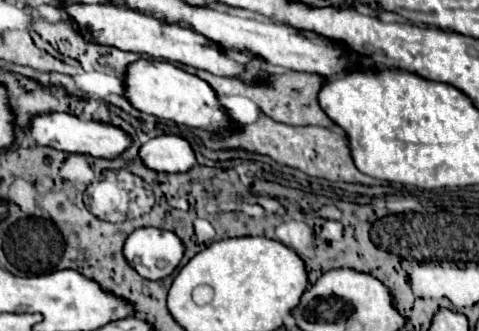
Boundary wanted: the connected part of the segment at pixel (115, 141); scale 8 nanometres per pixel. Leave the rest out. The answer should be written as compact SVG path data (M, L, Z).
M52 112L52 114L36 116L30 124L30 136L42 146L50 146L62 152L72 152L72 154L88 154L92 158L104 158L104 160L114 160L122 156L132 144L132 138L128 136L128 132L124 132L122 128L114 124L82 120L80 116L66 114L66 112Z

